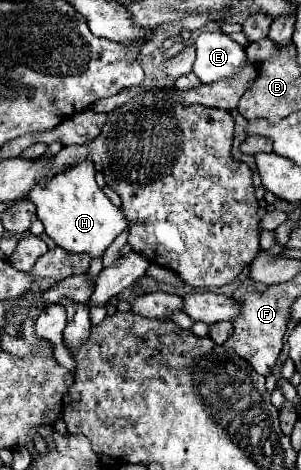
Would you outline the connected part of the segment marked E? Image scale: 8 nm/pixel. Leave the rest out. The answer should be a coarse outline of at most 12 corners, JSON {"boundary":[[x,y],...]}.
{"boundary":[[223,32],[195,40],[193,72],[203,84],[235,76],[245,46]]}

